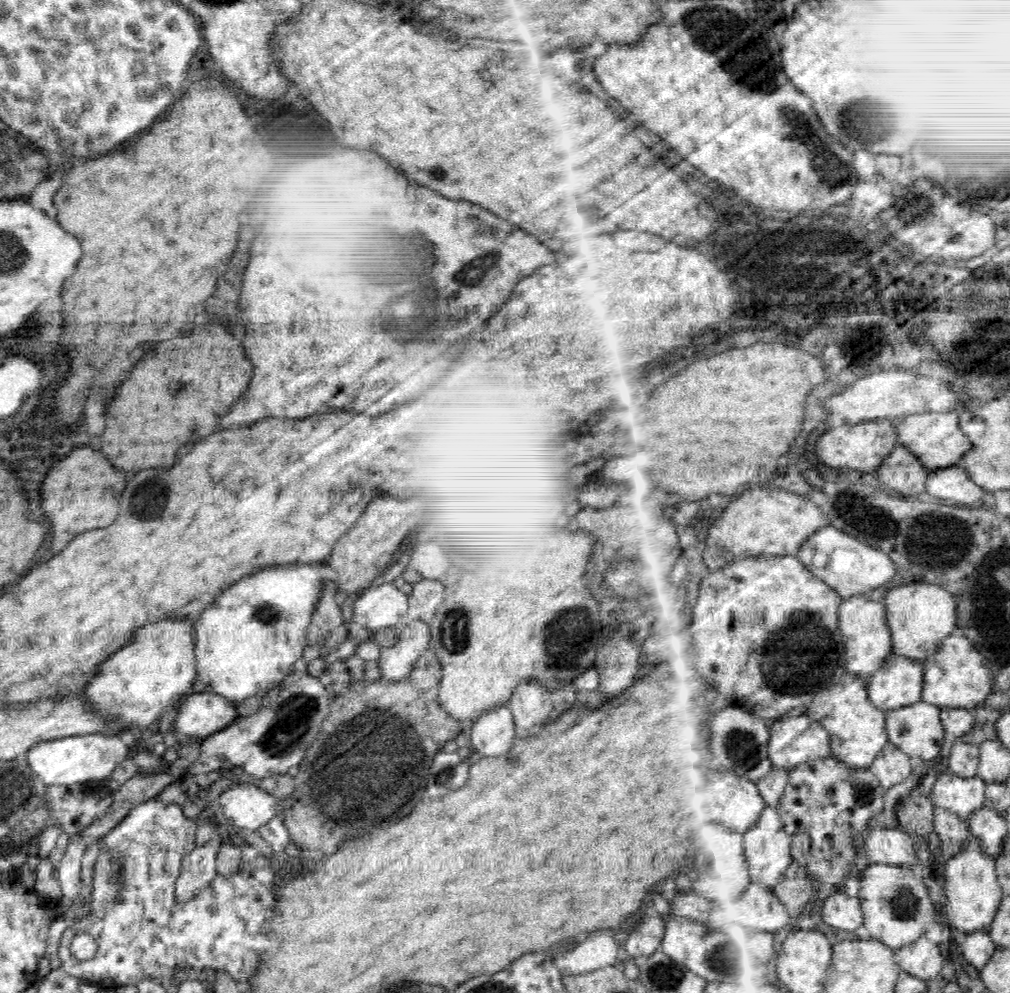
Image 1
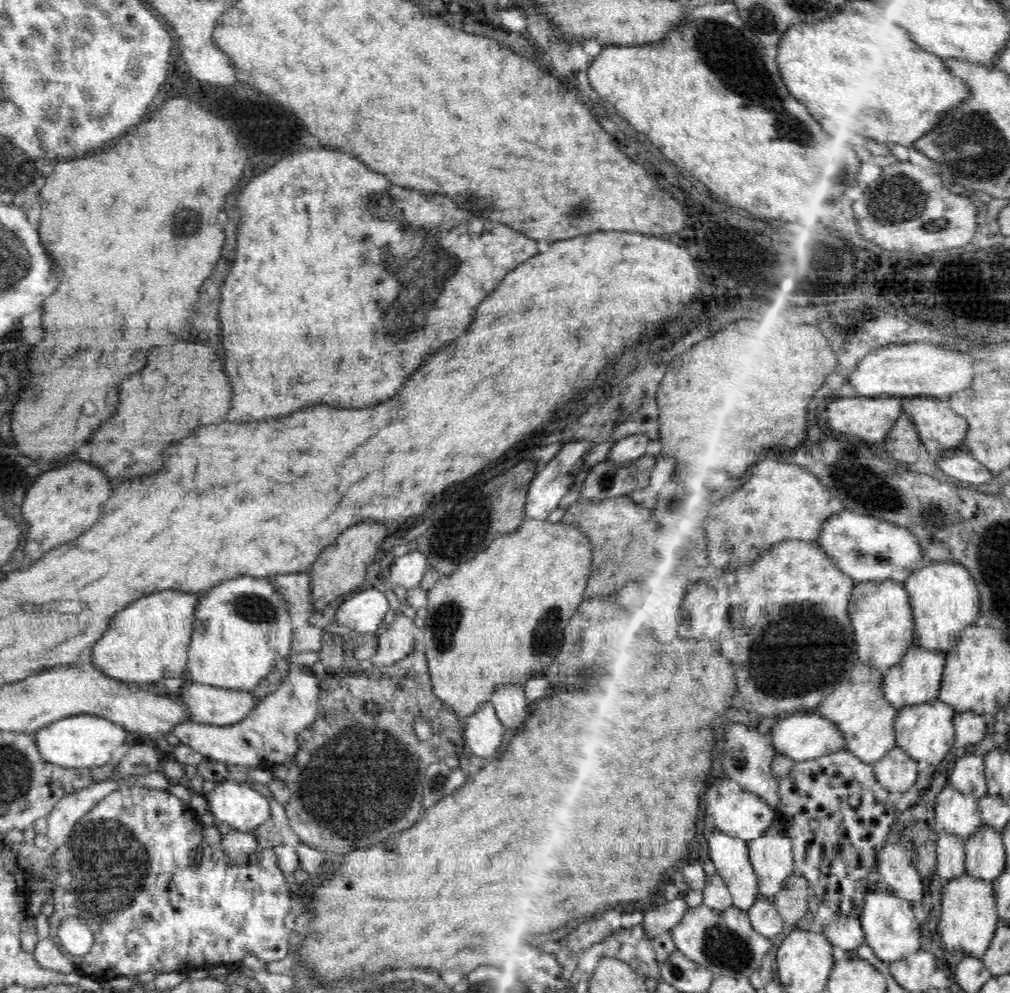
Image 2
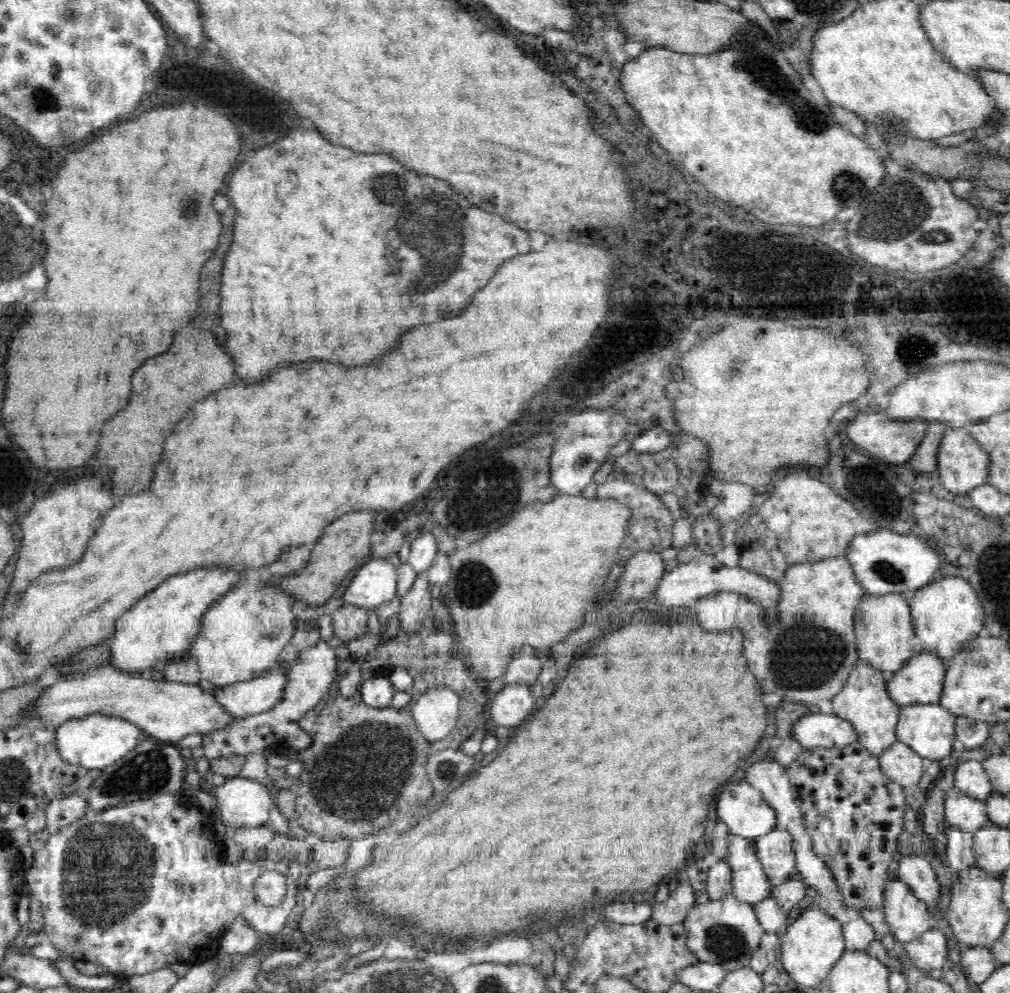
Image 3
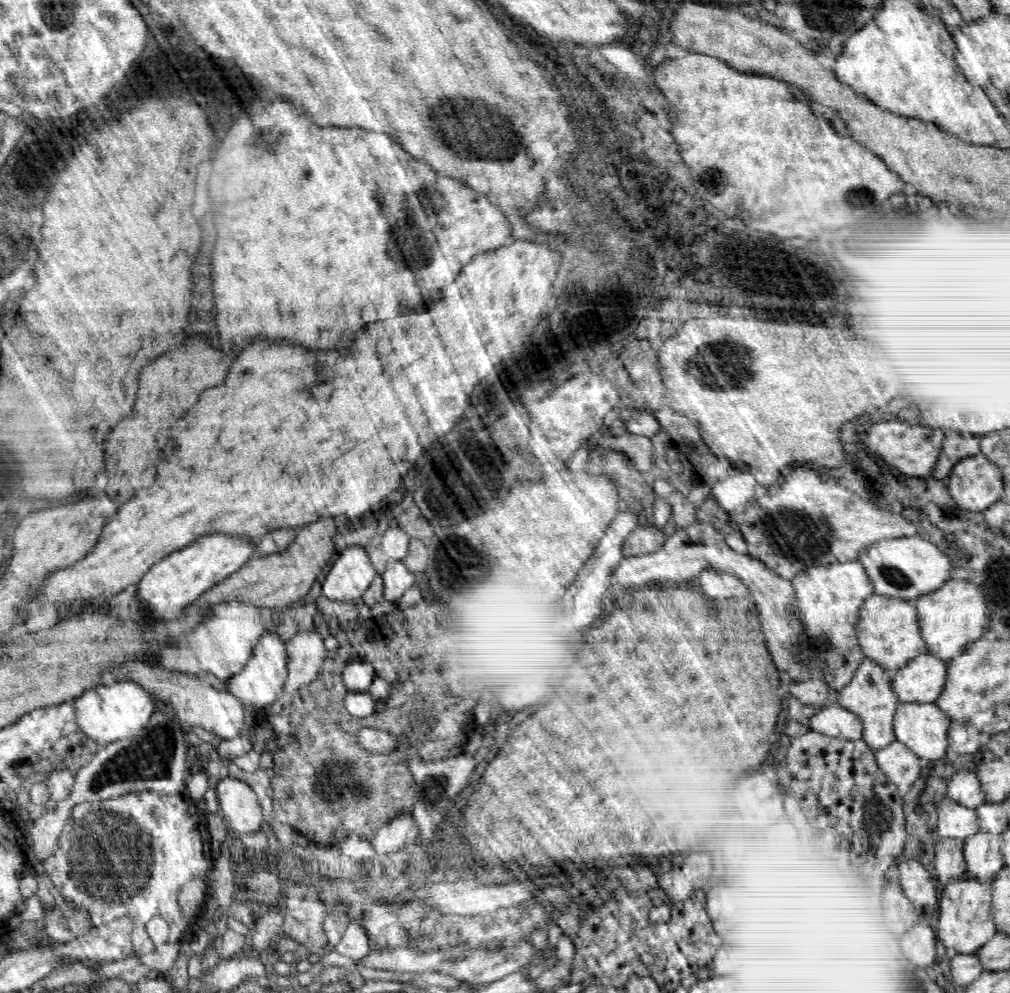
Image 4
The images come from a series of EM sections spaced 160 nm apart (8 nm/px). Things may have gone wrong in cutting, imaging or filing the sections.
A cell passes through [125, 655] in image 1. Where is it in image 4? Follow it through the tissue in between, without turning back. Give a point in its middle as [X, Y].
[179, 580]

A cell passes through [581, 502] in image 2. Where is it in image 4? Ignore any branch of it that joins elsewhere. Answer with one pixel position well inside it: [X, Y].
[634, 487]

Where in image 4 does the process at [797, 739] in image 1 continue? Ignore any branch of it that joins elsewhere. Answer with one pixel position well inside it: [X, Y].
[836, 721]

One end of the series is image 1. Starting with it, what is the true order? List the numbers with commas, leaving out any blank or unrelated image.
1, 2, 3, 4

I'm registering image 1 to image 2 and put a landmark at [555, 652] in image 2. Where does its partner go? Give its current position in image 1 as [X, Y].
[586, 640]

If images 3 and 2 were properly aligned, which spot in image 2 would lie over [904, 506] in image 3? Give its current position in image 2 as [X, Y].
[898, 481]

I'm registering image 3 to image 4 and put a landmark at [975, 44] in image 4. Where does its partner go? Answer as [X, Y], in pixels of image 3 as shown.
[971, 30]

